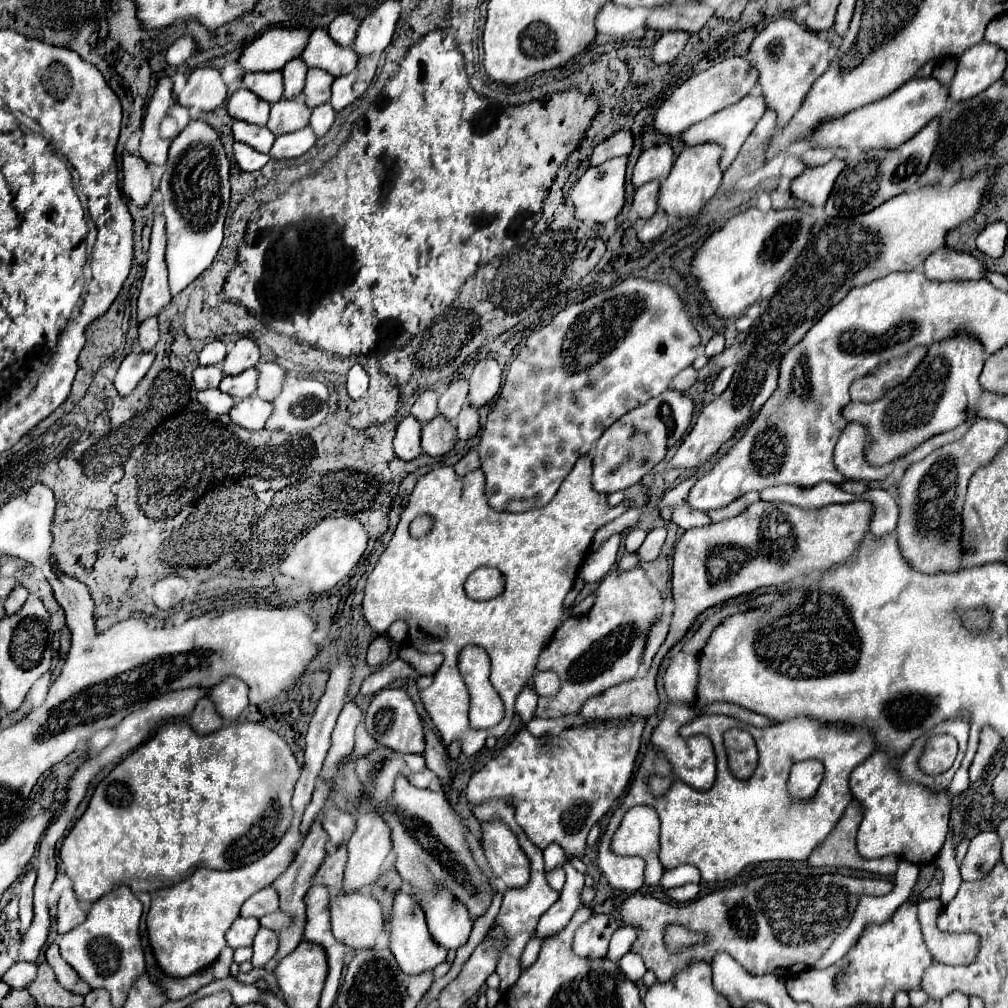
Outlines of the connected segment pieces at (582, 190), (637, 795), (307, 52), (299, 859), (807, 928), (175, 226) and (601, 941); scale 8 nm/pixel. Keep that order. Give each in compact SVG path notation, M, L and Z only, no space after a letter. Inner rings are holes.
M612 158L600 166L592 166L584 172L584 176L574 184L570 194L574 202L574 216L582 222L608 222L616 218L626 202L624 198L624 172L626 172L626 158Z
M702 714L682 726L679 734L682 737L704 734L712 740L718 758L716 782L708 792L700 792L684 782L674 780L672 786L662 796L662 800L654 800L648 788L648 778L654 774L670 776L670 764L662 756L658 756L652 748L646 752L646 758L632 780L628 796L614 812L610 824L606 826L600 838L598 866L606 876L608 884L618 890L636 892L644 886L644 866L646 866L644 858L616 856L610 850L612 836L618 830L618 824L622 822L624 814L632 806L648 804L658 810L662 822L658 858L666 870L676 868L680 864L694 864L700 870L702 880L720 882L738 876L748 864L758 864L766 860L790 860L790 862L806 860L810 852L818 844L822 844L822 840L834 830L834 826L842 818L850 800L850 788L848 788L850 772L862 760L866 760L876 748L874 736L864 728L820 724L804 716L774 724L770 728L754 728L732 716ZM734 726L748 730L756 738L758 746L758 766L746 782L740 782L728 770L726 752L722 746L722 734ZM808 758L816 758L826 766L822 786L810 800L792 800L788 794L790 768L794 762Z
M318 28L310 34L310 40L302 52L302 60L308 68L320 68L334 78L350 74L358 64L356 52L352 48L336 46L324 28Z
M316 820L314 826L310 828L310 832L308 832L308 836L306 836L306 840L304 840L304 844L302 844L302 848L298 850L298 854L296 854L296 858L294 858L294 864L292 864L282 876L278 876L278 880L272 882L272 888L274 888L274 890L278 892L278 896L280 896L280 910L292 914L292 924L290 924L290 928L278 932L278 938L280 938L280 950L278 950L278 956L272 960L272 964L266 966L268 972L274 970L274 964L280 960L280 956L286 956L288 952L292 952L292 950L296 948L296 944L302 940L302 934L304 934L304 922L306 922L304 894L306 894L306 890L308 890L308 886L310 886L310 882L312 882L314 872L318 870L318 864L324 860L324 854L322 854L324 850L326 850L326 832L324 832L320 820Z
M770 874L750 880L728 890L712 892L684 906L672 906L658 898L634 894L620 906L620 916L626 926L640 928L640 936L632 944L632 952L644 958L660 982L672 980L678 972L690 966L690 960L712 962L716 952L728 952L752 976L776 974L788 978L810 968L834 942L834 938L850 924L856 904L862 896L886 896L894 884L882 878L852 878L840 874L802 876L802 874ZM664 924L682 924L708 936L704 944L688 952L670 954L664 948Z
M192 120L170 146L160 192L164 196L166 216L166 264L170 270L170 294L178 296L192 284L214 260L220 244L224 218L230 202L230 164L218 134L204 120Z
M594 914L574 936L574 952L582 958L604 958L614 930L620 926L610 914Z

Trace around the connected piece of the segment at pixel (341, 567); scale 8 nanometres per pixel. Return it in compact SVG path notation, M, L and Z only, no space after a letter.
M348 516L332 518L332 520L326 518L294 544L292 552L280 564L280 572L290 578L306 582L310 590L316 594L326 592L334 588L344 576L350 574L350 570L358 564L360 556L364 554L366 542L368 542L368 534L358 520Z

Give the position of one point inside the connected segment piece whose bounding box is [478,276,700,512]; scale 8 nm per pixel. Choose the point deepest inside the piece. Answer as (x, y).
(637, 336)

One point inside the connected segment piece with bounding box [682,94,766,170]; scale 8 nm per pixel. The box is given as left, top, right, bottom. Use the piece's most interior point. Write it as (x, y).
(729, 128)

